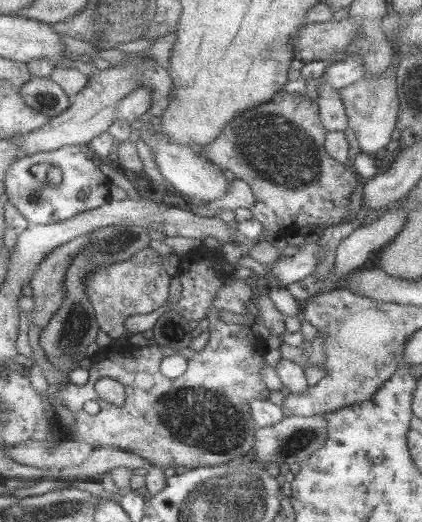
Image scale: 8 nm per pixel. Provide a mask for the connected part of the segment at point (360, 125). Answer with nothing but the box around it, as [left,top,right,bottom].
[338,43,405,157]

